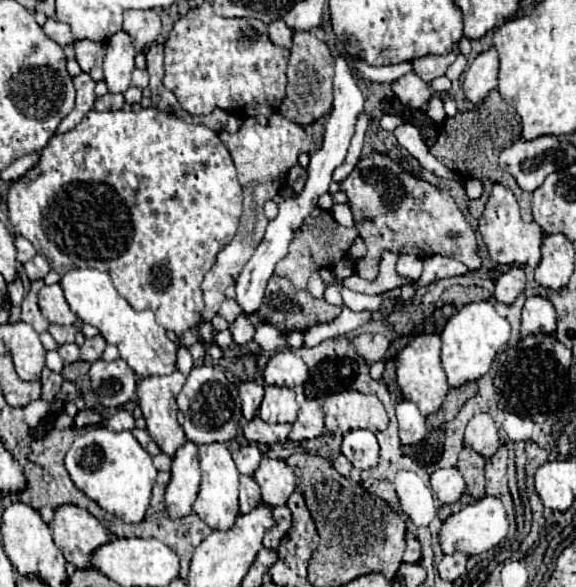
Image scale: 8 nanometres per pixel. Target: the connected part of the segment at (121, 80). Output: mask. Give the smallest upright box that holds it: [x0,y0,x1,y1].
[104,30,134,92]

